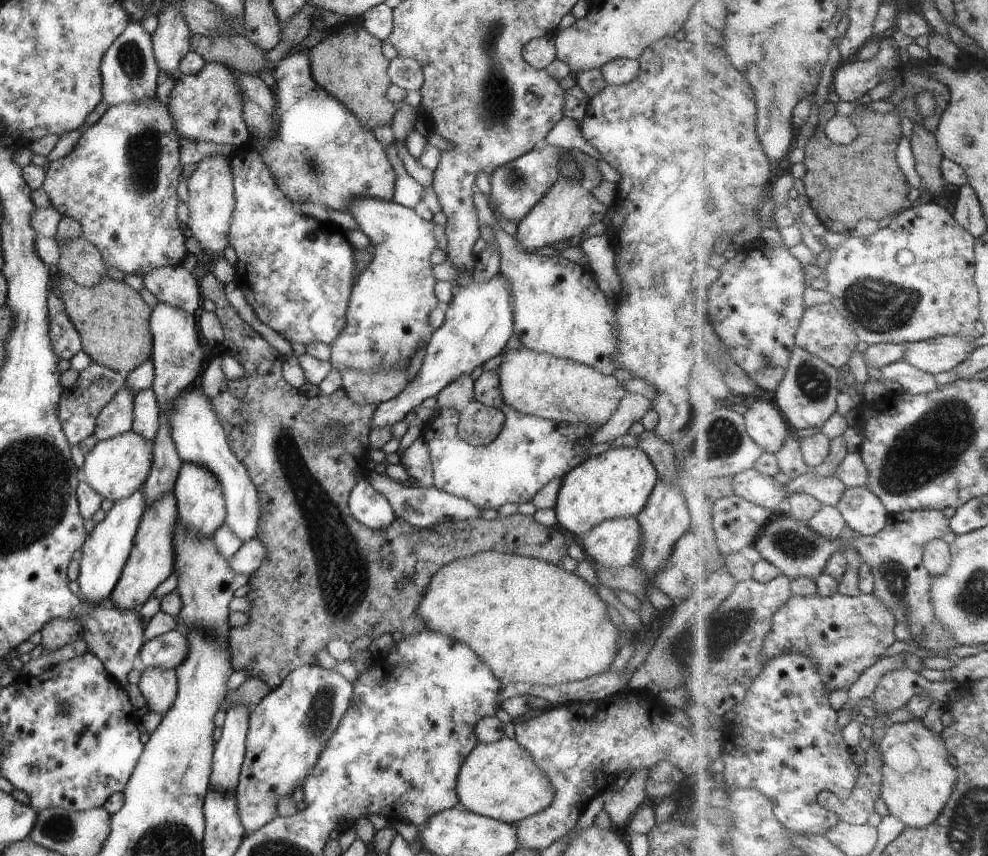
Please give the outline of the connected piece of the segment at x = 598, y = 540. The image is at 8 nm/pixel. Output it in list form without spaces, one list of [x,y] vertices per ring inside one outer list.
[[[636,516],[604,520],[587,531],[581,549],[599,566],[631,565],[640,549],[640,530]]]

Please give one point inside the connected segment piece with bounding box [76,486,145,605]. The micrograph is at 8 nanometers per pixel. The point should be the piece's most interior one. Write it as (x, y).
(104, 551)

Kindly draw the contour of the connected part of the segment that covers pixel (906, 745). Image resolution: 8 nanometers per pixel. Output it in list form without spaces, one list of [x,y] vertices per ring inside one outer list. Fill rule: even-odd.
[[[911,720],[889,724],[879,744],[883,759],[882,800],[907,827],[928,827],[942,814],[958,782],[957,770],[949,764],[952,754],[942,734],[929,730],[923,722]]]

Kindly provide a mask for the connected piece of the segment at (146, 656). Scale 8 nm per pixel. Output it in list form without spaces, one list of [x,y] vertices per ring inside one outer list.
[[[177,628],[144,641],[139,649],[139,658],[145,667],[173,669],[186,655],[188,644],[184,632]]]

